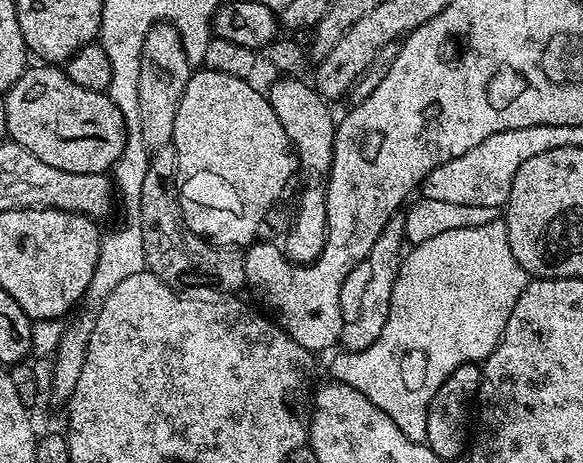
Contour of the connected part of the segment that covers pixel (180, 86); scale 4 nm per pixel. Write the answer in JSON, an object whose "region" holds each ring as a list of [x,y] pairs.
{"region":[[[167,23],[153,25],[142,43],[140,74],[138,75],[138,119],[142,127],[142,139],[149,151],[172,144],[174,115],[178,115],[178,103],[186,83],[192,78],[194,69],[186,59],[180,32]]]}

